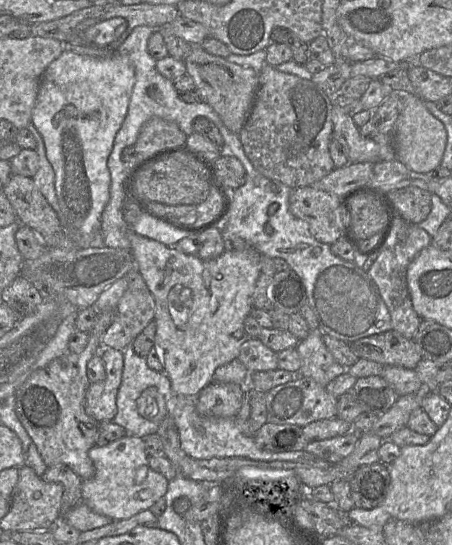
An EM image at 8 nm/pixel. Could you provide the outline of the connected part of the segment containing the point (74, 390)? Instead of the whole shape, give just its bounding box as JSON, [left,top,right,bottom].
[16,310,116,480]

